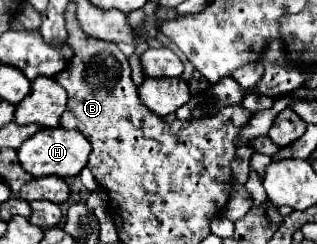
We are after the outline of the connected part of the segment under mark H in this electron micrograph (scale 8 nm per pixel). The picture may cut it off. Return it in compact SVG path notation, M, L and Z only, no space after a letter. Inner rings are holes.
M61 127L55 129L41 129L37 131L23 147L19 147L19 163L21 167L31 173L33 177L45 177L45 175L59 175L59 177L75 177L81 173L81 169L87 165L87 157L91 153L91 143L79 135L79 131L67 131Z

